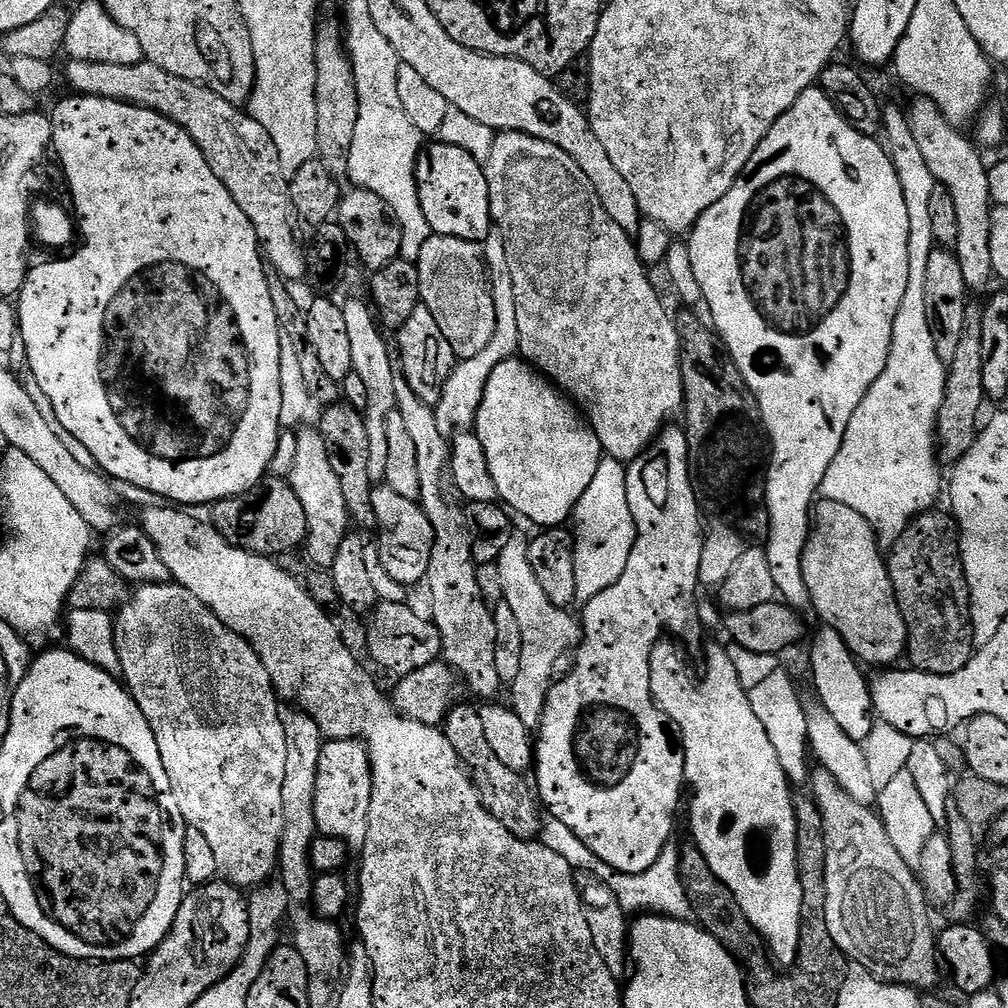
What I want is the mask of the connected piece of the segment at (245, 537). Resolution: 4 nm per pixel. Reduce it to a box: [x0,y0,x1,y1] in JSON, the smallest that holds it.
[211,478,308,558]

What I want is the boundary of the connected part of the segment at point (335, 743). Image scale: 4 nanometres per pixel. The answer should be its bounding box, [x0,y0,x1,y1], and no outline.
[314,740,372,849]

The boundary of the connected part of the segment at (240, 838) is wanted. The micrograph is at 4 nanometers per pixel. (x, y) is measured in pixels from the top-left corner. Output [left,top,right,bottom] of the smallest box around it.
[114,582,286,890]

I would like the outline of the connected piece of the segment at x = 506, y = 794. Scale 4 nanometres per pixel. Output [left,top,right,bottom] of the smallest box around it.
[442,703,545,840]

